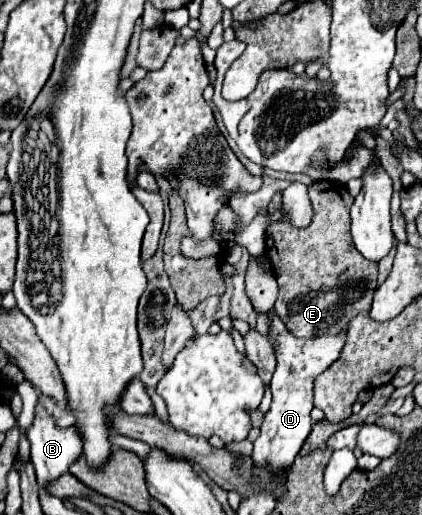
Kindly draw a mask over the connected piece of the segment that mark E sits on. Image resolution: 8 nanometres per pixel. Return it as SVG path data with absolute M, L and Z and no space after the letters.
M321 181L309 185L313 217L307 227L293 227L287 219L269 225L265 241L265 257L273 265L279 283L275 311L287 329L301 339L317 335L337 335L347 329L357 313L371 309L377 287L377 263L365 261L357 253L349 233L349 207L353 197L345 185L337 181Z

